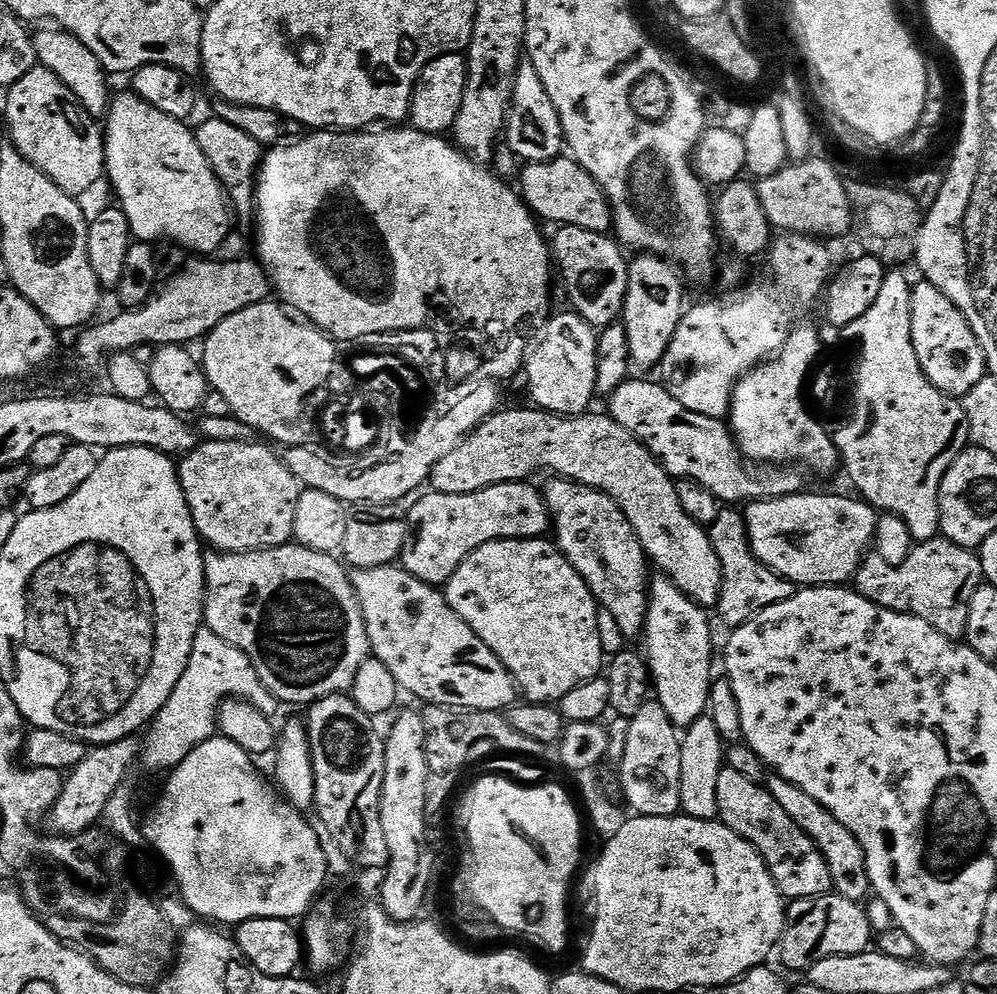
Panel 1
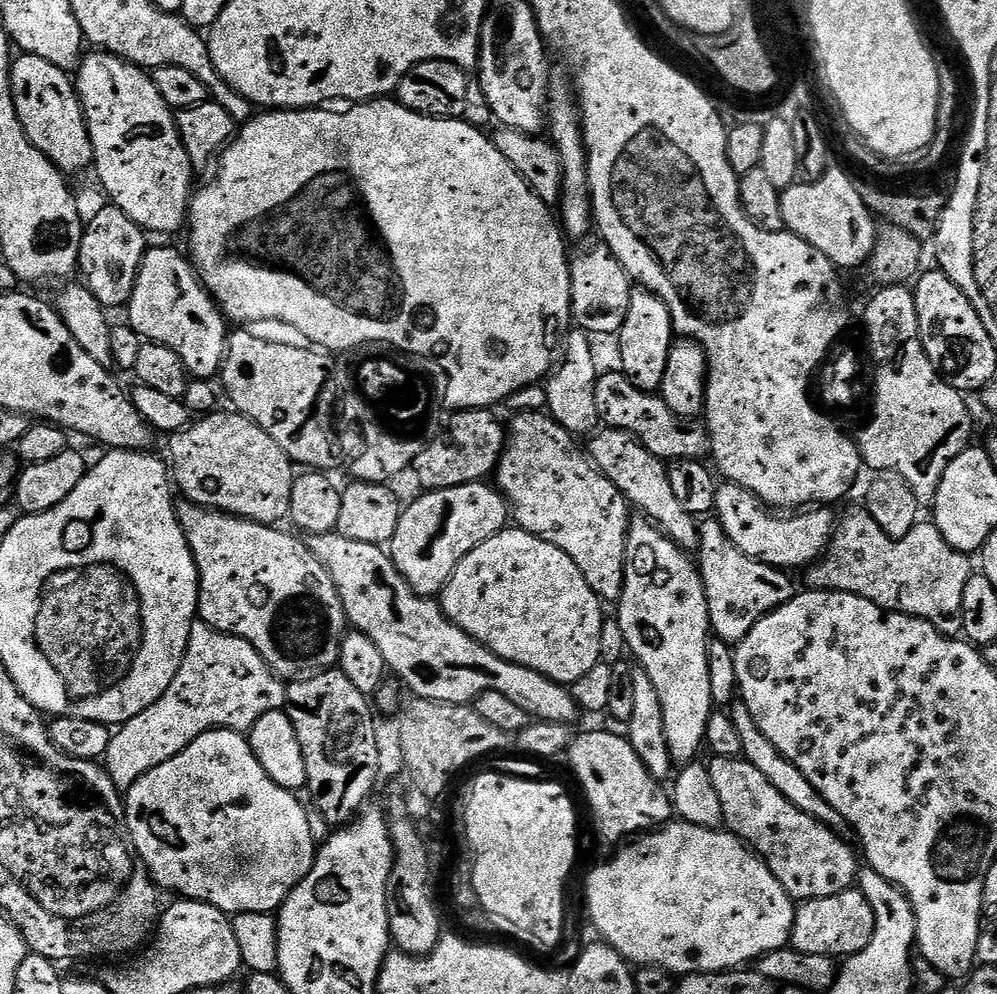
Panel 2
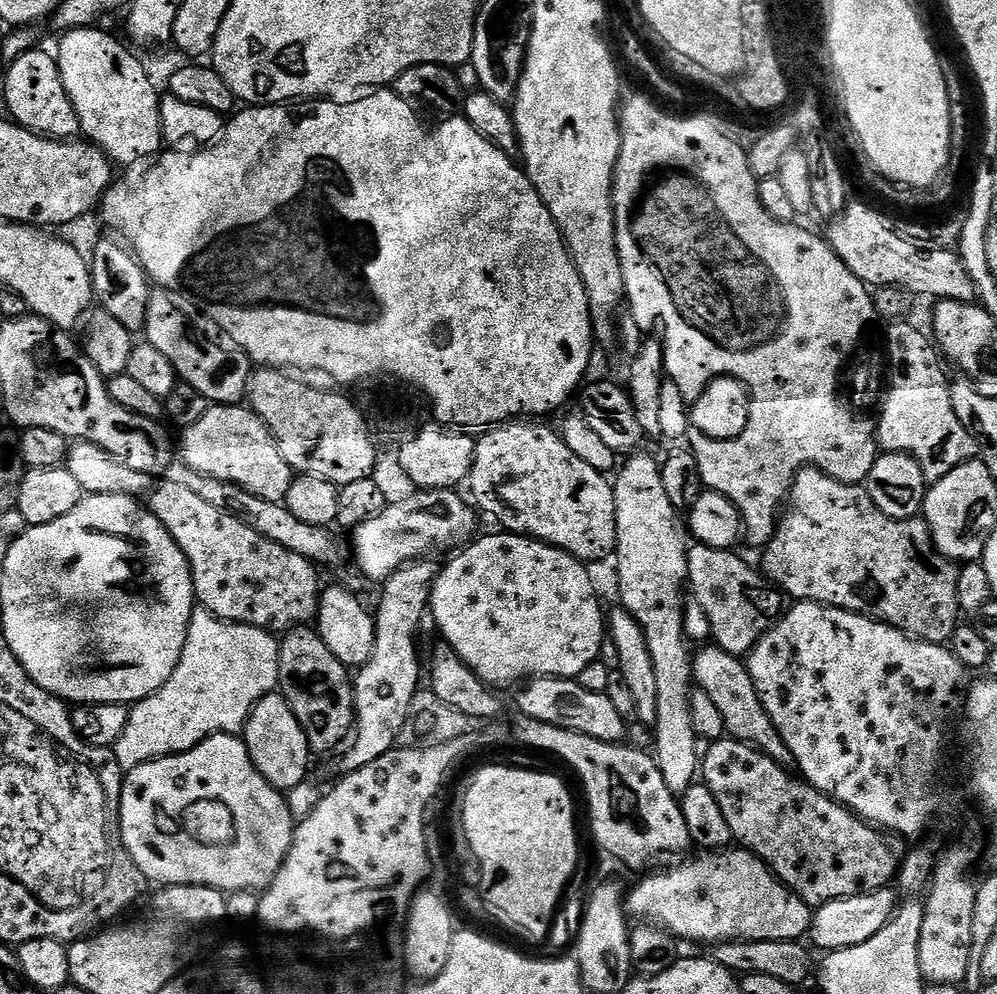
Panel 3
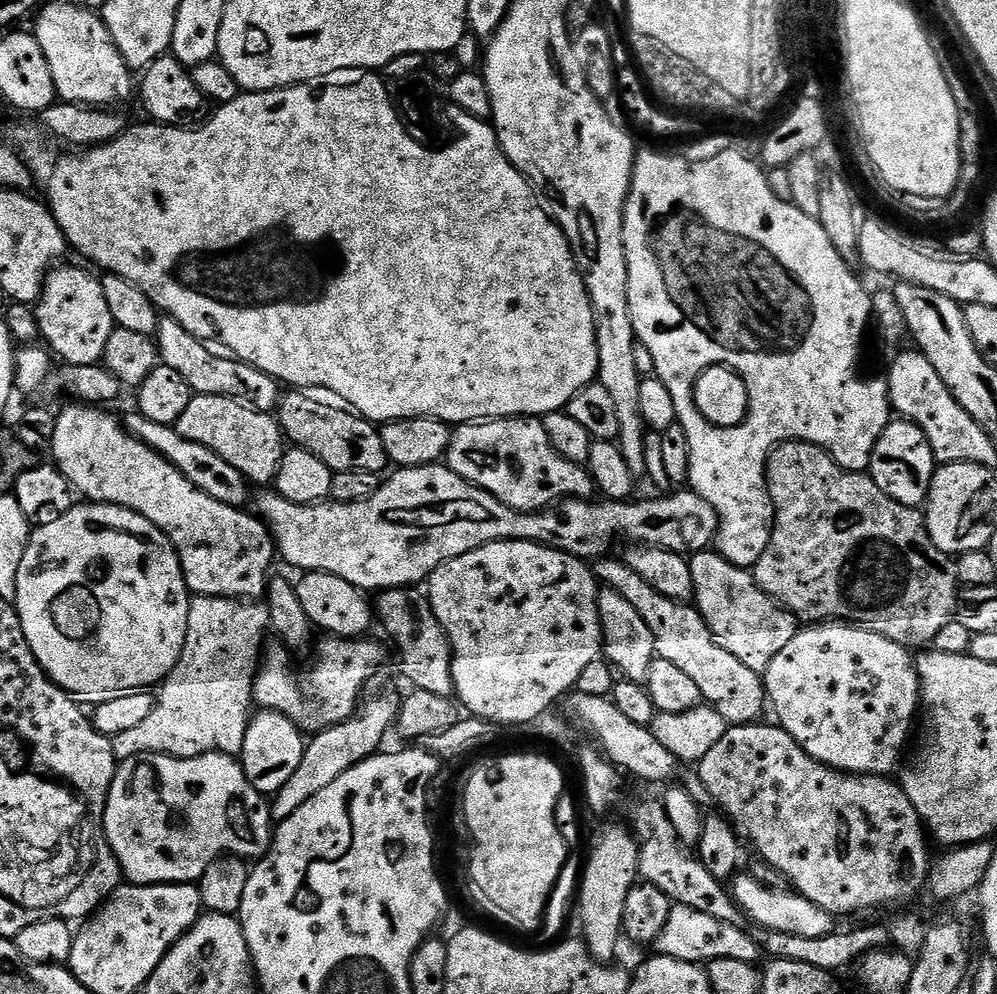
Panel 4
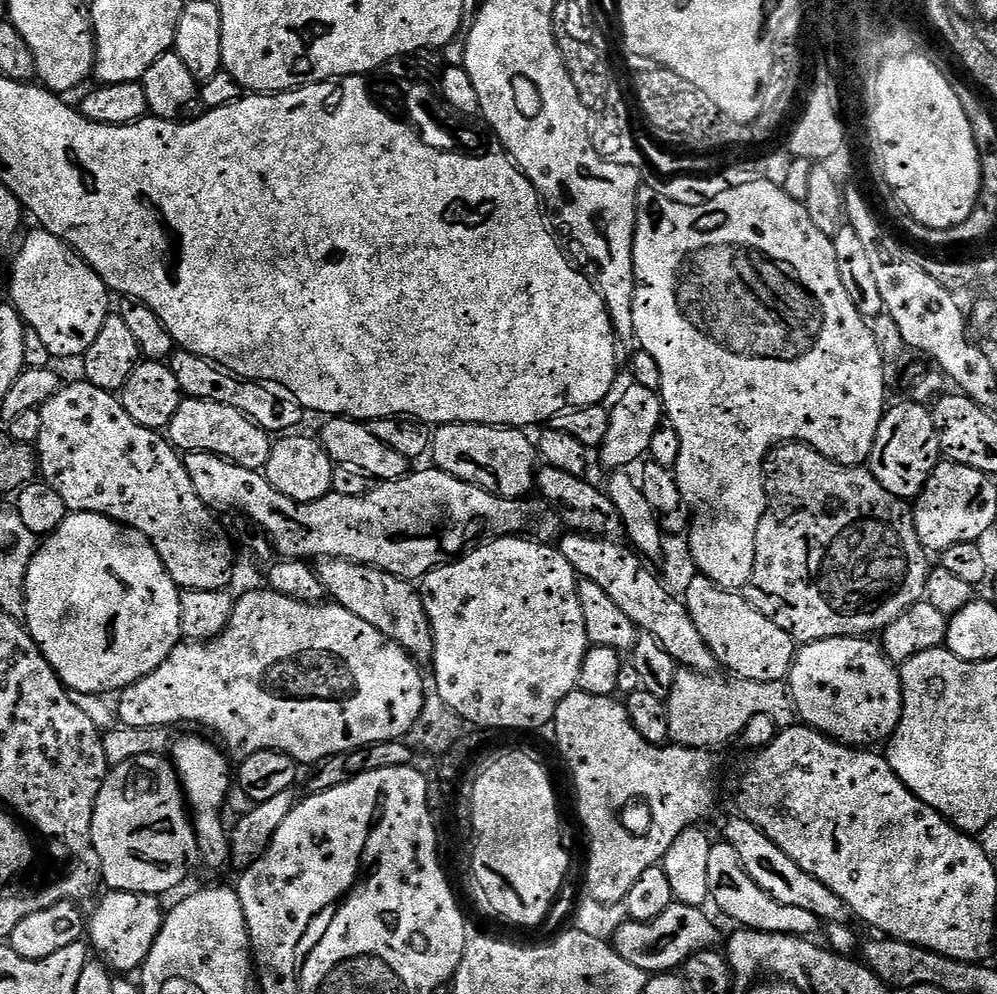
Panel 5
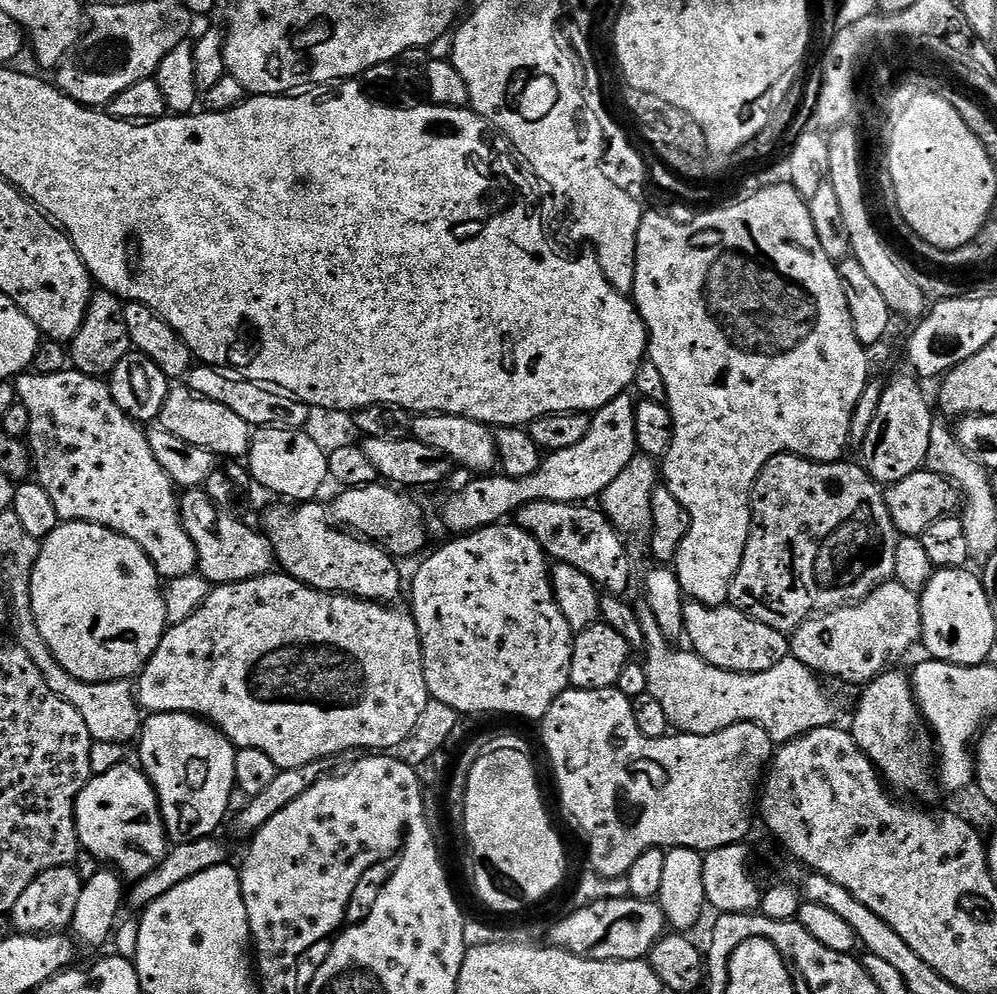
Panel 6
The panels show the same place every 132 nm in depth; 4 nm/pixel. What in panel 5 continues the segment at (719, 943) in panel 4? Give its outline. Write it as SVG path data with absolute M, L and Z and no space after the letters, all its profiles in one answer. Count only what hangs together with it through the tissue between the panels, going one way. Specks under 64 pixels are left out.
M673 902L653 920L627 919L624 924L618 926L610 943L617 954L626 958L626 962L634 962L638 970L649 974L668 974L679 969L696 952L713 947L717 943L716 928L706 913L704 908Z

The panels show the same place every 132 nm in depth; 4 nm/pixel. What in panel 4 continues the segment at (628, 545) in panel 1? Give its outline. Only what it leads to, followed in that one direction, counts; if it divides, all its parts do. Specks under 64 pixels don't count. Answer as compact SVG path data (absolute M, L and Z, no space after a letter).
M511 416L508 420L485 420L475 424L461 424L453 431L452 441L448 443L448 455L446 457L447 467L452 469L454 474L458 474L463 480L468 480L474 486L478 486L482 490L486 490L491 496L496 496L498 502L502 502L506 506L510 506L516 512L538 512L546 508L552 507L553 504L565 498L588 498L594 492L594 481L588 475L587 467L571 464L558 449L552 445L552 436L544 429L545 421L534 416Z

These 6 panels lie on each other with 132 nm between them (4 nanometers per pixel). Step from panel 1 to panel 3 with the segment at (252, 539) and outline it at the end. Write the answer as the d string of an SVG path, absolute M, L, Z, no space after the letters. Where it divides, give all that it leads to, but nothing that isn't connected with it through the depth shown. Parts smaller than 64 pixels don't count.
M217 404L209 407L198 419L187 425L184 437L178 440L182 454L188 458L187 463L197 466L205 473L211 474L221 480L229 480L250 490L252 494L258 494L258 498L266 498L270 502L285 503L288 491L294 479L294 469L288 465L286 458L282 458L282 450L276 445L276 439L272 437L272 431L261 422L259 416L248 406L234 404Z

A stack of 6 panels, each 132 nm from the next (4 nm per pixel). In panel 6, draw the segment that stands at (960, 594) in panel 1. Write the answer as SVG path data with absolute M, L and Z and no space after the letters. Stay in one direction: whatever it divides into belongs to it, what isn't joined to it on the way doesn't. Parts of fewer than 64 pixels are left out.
M783 452L770 462L758 474L756 484L752 488L752 529L746 542L746 550L742 554L742 566L738 566L738 574L734 574L728 599L731 607L742 610L753 616L758 622L770 626L774 630L791 634L800 625L805 624L813 616L822 612L833 612L857 600L869 596L875 588L889 583L895 577L895 555L898 554L901 535L894 526L894 518L890 518L890 510L886 506L884 488L877 484L876 479L868 473L868 469L859 463L837 462L835 464L820 464L806 456L795 456L792 452Z

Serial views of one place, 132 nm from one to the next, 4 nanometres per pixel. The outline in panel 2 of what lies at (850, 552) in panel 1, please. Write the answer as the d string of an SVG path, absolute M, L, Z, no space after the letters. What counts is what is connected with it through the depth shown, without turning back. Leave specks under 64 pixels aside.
M727 482L721 483L716 489L714 512L726 530L726 538L730 538L730 542L734 542L742 554L781 570L804 570L815 564L828 549L832 534L838 527L837 513L832 513L827 507L800 510L795 514L777 514L754 494L750 494L750 490Z

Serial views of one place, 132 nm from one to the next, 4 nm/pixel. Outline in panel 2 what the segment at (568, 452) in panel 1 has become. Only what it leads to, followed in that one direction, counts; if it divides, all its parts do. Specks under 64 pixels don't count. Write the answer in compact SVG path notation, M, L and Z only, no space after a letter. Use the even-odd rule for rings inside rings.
M460 410L440 437L429 439L427 446L418 454L414 465L416 480L421 489L453 488L463 484L475 484L489 479L496 471L500 456L504 453L506 428L492 410ZM608 428L591 437L592 445L586 448L587 455L600 473L627 498L629 505L641 508L643 515L653 524L660 527L677 546L685 550L696 550L700 547L700 529L697 517L691 516L678 503L674 489L670 487L668 468L665 461L650 454L639 440L629 432L619 432L617 428Z

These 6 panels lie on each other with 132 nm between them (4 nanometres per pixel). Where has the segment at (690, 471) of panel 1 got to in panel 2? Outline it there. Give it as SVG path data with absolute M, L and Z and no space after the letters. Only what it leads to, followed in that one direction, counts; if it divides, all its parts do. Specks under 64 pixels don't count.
M615 371L608 372L605 376L604 373L597 375L594 390L594 402L598 402L598 414L608 428L617 428L619 432L629 432L634 439L644 445L646 450L650 450L650 454L654 454L665 462L698 460L709 455L708 429L703 423L696 420L684 420L678 414L674 414L670 406L666 406L663 396L638 390L638 386L634 386L634 382L630 382L630 378L626 378L623 371Z

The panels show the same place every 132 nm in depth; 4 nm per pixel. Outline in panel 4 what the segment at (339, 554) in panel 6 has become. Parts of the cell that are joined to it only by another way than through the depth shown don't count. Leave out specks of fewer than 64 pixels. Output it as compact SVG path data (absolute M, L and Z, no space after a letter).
M412 586L390 588L375 597L374 612L378 617L378 624L388 631L389 638L400 647L404 676L412 683L411 687L422 692L451 697L454 692L452 644L442 622L438 622L427 595Z

